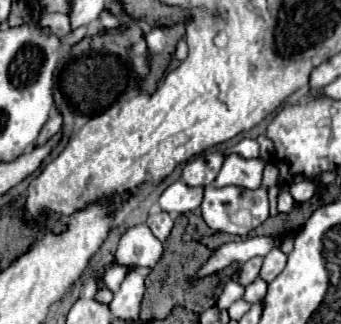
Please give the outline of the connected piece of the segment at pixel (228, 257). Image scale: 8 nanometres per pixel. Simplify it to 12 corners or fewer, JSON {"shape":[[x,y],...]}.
{"shape":[[250,237],[226,243],[198,271],[200,277],[224,269],[232,261],[264,257],[274,237]]}

